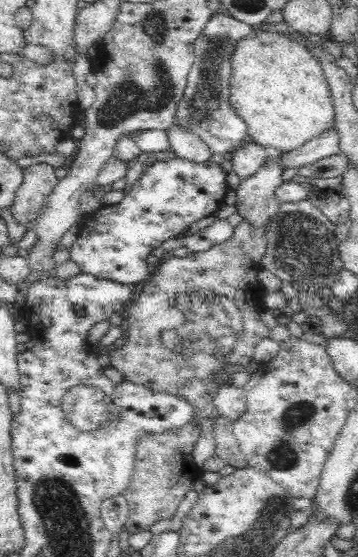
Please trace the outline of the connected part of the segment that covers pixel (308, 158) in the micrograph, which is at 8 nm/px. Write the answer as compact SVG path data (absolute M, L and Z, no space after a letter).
M332 127L332 130L328 132L322 132L321 136L308 140L307 144L296 150L286 152L282 156L283 168L285 170L297 168L300 169L302 166L318 162L328 156L339 154L339 143L340 136L336 127Z

